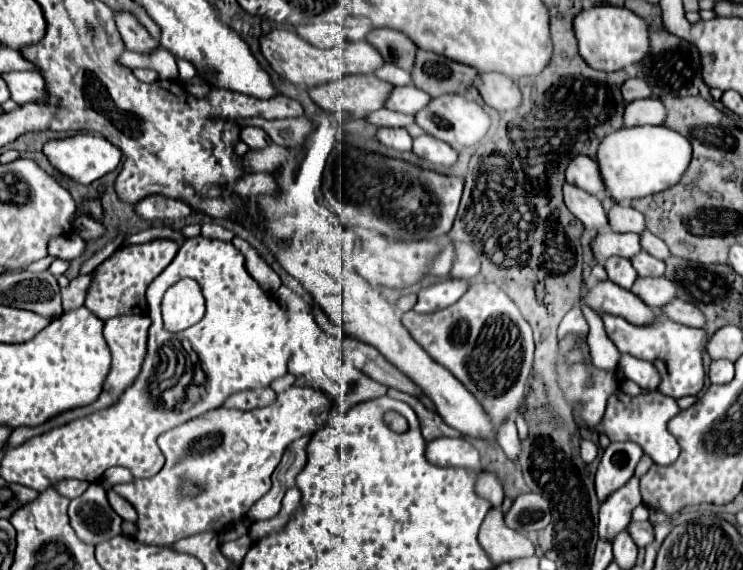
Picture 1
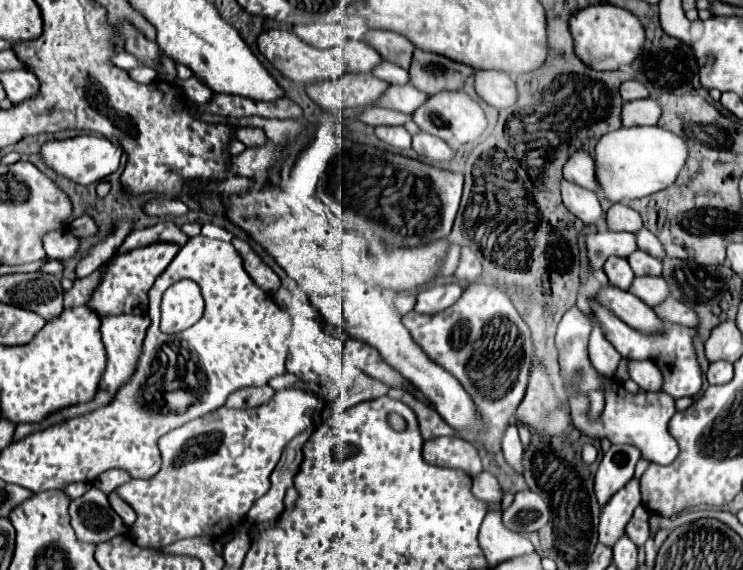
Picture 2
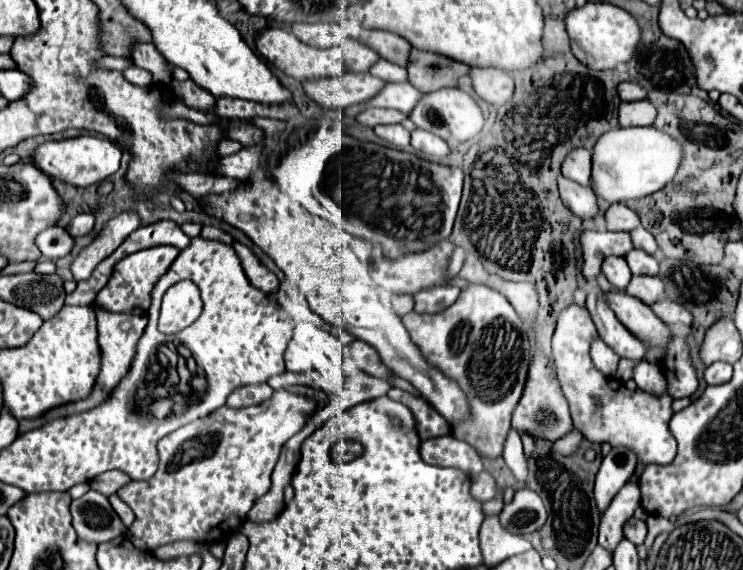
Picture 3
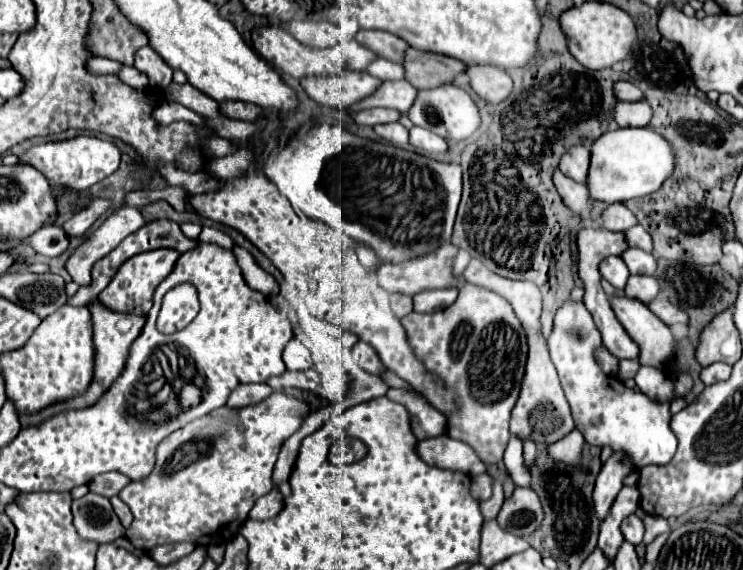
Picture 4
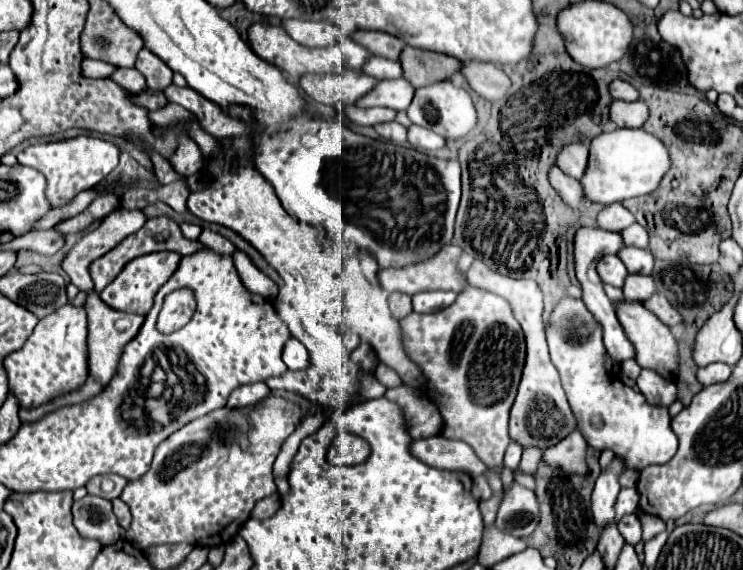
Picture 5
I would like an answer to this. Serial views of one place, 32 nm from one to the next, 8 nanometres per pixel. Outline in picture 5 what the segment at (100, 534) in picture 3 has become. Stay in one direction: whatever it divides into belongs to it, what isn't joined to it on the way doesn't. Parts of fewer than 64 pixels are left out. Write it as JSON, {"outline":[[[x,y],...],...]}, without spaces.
{"outline":[[[84,496],[82,500],[74,502],[74,526],[82,536],[96,538],[104,544],[114,544],[122,538],[124,528],[120,528],[112,504],[98,496]]]}

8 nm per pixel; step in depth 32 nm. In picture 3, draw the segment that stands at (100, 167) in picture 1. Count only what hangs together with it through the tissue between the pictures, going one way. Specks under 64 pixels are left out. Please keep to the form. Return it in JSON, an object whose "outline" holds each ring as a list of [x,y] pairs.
{"outline":[[[76,136],[70,140],[60,140],[60,142],[44,142],[32,152],[32,162],[50,178],[68,182],[78,188],[86,188],[90,184],[102,182],[110,174],[114,174],[120,168],[120,148],[98,136]]]}

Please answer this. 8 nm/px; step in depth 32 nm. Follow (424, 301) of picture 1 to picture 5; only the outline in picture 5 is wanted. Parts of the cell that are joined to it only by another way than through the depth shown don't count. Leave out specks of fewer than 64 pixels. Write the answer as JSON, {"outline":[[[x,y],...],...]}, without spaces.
{"outline":[[[436,290],[436,292],[420,292],[412,296],[414,312],[436,312],[448,308],[456,300],[454,292]]]}

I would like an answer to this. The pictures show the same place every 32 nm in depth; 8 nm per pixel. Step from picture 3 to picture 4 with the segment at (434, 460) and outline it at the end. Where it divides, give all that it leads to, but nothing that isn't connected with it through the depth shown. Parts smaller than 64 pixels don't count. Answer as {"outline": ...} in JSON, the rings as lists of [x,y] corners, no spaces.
{"outline":[[[436,436],[432,440],[420,440],[416,444],[418,456],[436,468],[462,468],[462,454],[476,454],[466,442],[452,440],[448,436]]]}

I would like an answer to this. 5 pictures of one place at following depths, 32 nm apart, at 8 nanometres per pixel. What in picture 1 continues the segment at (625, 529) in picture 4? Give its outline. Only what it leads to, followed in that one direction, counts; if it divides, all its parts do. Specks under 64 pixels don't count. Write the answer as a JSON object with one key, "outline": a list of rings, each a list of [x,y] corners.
{"outline":[[[632,520],[628,524],[628,532],[630,532],[630,536],[638,548],[644,548],[648,542],[654,540],[654,528],[650,522],[634,522]]]}

